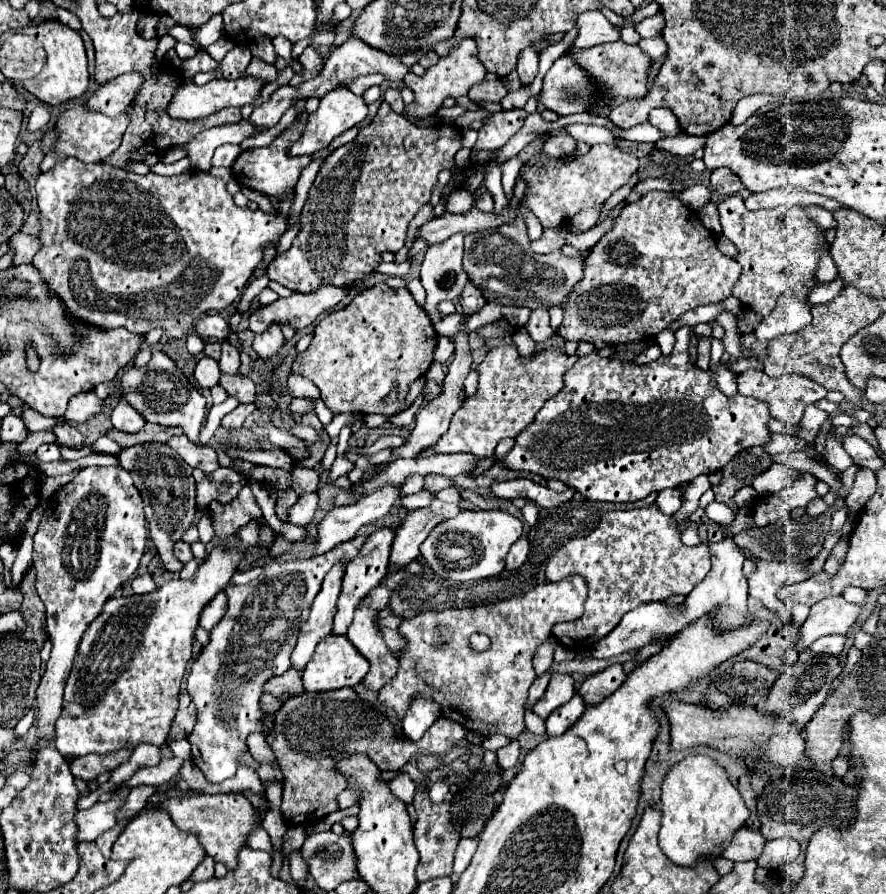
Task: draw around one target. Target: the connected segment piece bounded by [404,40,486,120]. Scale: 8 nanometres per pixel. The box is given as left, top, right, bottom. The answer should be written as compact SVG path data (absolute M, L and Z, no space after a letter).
M462 40L460 46L450 52L450 56L446 56L446 58L438 60L438 64L430 66L424 76L408 74L404 78L406 86L414 92L414 102L406 106L406 114L410 118L418 118L418 120L434 116L448 96L454 96L454 98L456 96L466 96L468 90L474 84L478 84L484 76L486 76L486 68L480 64L480 60L476 56L476 42L474 40Z

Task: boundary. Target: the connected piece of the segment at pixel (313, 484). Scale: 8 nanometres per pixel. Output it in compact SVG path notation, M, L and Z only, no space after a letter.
M292 468L292 490L296 494L304 494L304 492L316 492L318 484L320 484L320 474L314 468Z

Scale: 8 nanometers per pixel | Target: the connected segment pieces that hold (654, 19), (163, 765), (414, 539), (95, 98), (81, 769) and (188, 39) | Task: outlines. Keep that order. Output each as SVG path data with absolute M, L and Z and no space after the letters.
M662 12L650 16L650 18L644 18L642 22L636 24L636 32L642 36L642 38L652 38L652 36L660 36L662 34L662 28L664 28L664 16Z
M173 755L169 757L169 761L161 761L157 767L142 766L126 780L126 786L128 788L140 786L140 784L156 784L156 786L160 786L160 784L168 782L172 776L178 774L183 762L183 759Z
M434 500L430 506L408 514L396 532L390 562L400 568L416 560L420 554L420 544L428 536L428 532L444 518L446 520L454 518L458 512L460 512L458 504L446 504L446 502Z
M138 72L122 74L108 84L100 86L90 98L88 98L88 108L92 112L104 112L106 116L120 116L124 108L134 100L136 92L140 90L140 84L144 78Z
M122 748L120 752L116 754L110 754L110 756L98 756L98 754L86 754L86 756L78 756L78 758L72 758L70 760L70 768L72 768L72 774L80 780L92 780L96 778L98 774L102 772L110 772L114 770L118 764L126 762L130 758L132 750L130 748Z
M176 24L176 26L170 30L170 36L174 36L178 42L186 42L186 44L192 44L196 50L202 50L202 48L200 48L200 44L194 40L192 32L190 32L186 26L182 26L182 24Z

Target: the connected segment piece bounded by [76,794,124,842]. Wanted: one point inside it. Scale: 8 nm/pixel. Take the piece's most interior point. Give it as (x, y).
(102, 816)

